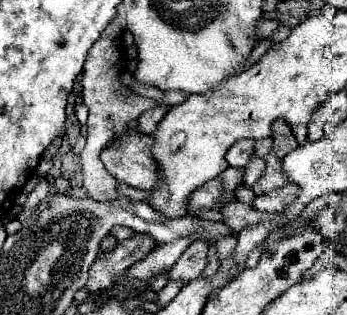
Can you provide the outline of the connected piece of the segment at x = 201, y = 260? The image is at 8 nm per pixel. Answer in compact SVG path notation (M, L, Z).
M193 242L181 256L179 260L173 264L173 268L167 272L169 280L175 282L191 282L195 278L201 276L201 272L207 266L207 250L209 244L207 242Z

